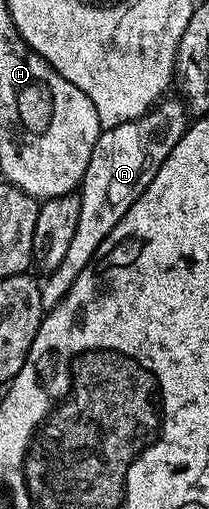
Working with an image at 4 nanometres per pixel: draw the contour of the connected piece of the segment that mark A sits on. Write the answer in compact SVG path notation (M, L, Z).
M165 98L149 109L145 115L131 122L123 122L123 126L115 126L102 130L95 142L95 150L91 150L91 162L87 162L87 170L81 179L79 195L79 222L75 235L67 249L63 262L44 277L41 284L41 301L46 310L54 308L59 301L75 286L79 274L91 262L95 250L99 250L99 242L119 226L123 214L131 210L131 206L151 186L151 178L159 174L159 166L171 154L175 142L183 138L186 128L191 123L190 113L180 99Z

